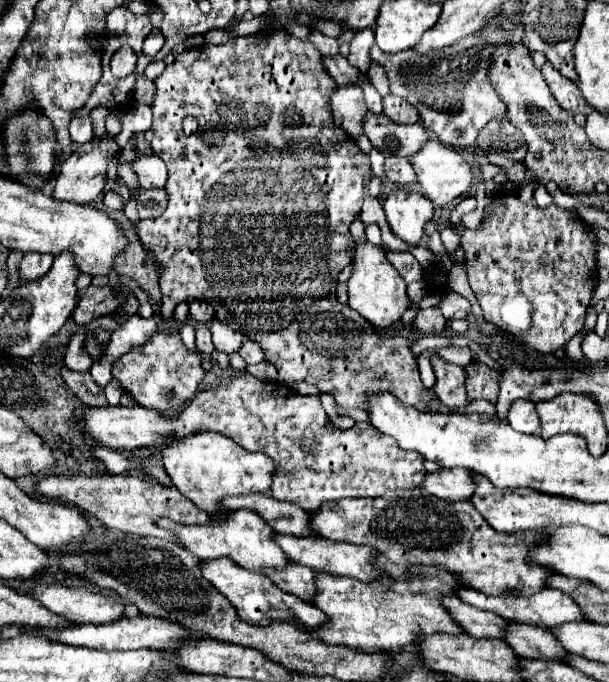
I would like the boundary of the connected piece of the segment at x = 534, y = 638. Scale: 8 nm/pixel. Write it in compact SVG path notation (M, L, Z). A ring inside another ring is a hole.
M514 623L514 631L510 631L508 643L518 655L524 659L544 659L544 661L560 661L564 663L568 651L562 647L558 637L552 631L542 631L538 627Z

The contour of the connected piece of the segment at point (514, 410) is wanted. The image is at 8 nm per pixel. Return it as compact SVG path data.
M516 399L508 411L508 423L520 433L538 435L540 420L530 399Z

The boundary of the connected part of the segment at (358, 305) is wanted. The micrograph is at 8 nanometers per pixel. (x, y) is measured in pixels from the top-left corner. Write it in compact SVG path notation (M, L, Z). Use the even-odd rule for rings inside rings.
M358 243L354 253L354 273L348 279L348 305L362 313L376 327L394 327L400 323L404 311L410 307L410 299L406 295L406 283L400 273L386 259L384 251L372 243Z

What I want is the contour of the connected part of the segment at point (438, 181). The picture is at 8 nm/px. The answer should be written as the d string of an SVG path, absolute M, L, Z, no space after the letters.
M430 139L420 153L412 159L412 167L418 175L420 191L436 205L436 207L446 207L446 205L456 205L464 201L466 197L474 195L474 167L464 161L460 151L442 145L436 139Z

